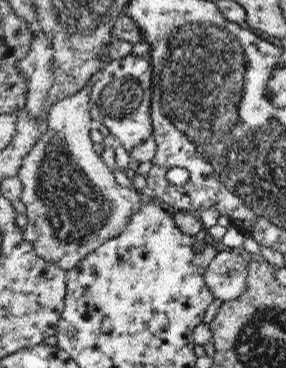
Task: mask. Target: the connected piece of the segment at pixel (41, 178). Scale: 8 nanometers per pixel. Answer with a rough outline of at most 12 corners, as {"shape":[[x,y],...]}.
{"shape":[[89,91],[57,99],[16,177],[23,240],[68,271],[144,204],[93,151]]}

